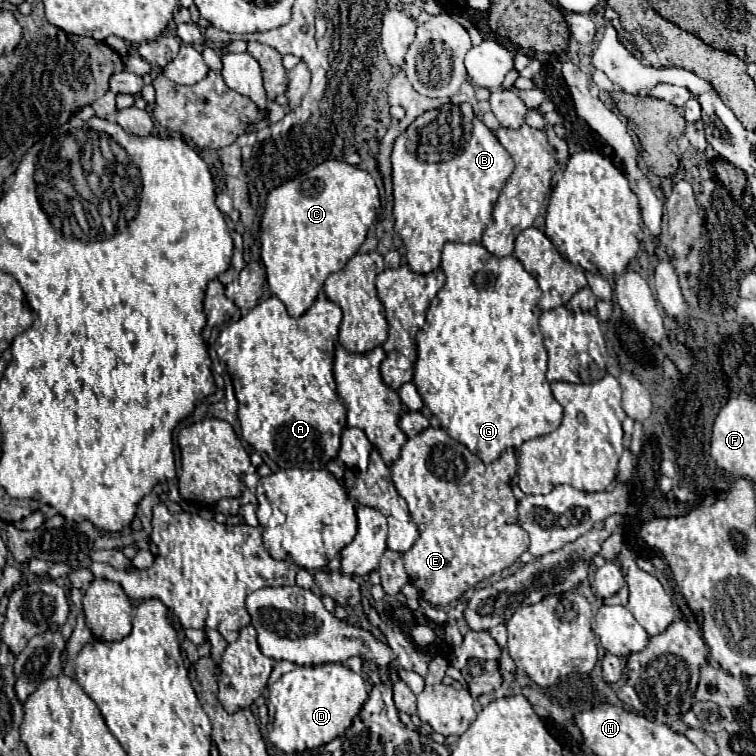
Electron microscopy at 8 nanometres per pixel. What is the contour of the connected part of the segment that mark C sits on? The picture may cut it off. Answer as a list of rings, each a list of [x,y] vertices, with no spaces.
[[[329,159],[311,169],[309,173],[285,185],[273,189],[267,197],[265,213],[261,217],[261,261],[267,269],[267,283],[273,295],[277,295],[291,317],[303,315],[311,303],[317,299],[325,279],[343,269],[347,261],[359,251],[361,243],[367,237],[369,227],[377,221],[377,211],[381,209],[379,191],[373,177],[345,161]]]

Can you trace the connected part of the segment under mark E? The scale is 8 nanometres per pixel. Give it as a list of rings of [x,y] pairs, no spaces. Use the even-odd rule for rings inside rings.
[[[429,427],[403,445],[401,457],[391,465],[391,479],[397,493],[409,503],[409,513],[419,527],[419,541],[403,555],[403,561],[411,583],[425,601],[431,605],[449,605],[479,581],[513,565],[527,551],[529,535],[517,525],[517,499],[511,491],[515,473],[517,457],[513,449],[505,449],[493,463],[483,463],[441,427]]]

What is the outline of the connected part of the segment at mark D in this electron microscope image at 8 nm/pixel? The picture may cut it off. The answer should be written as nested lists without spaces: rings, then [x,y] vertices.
[[[341,663],[295,667],[269,687],[269,741],[285,753],[321,747],[351,727],[365,701],[367,683]]]

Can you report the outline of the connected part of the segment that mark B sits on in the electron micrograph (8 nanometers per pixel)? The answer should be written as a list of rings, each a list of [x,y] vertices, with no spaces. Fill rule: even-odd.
[[[441,105],[417,117],[405,133],[401,133],[391,153],[392,184],[395,207],[395,231],[405,245],[407,263],[415,273],[429,273],[439,267],[441,249],[447,241],[471,243],[481,241],[481,235],[491,221],[493,205],[513,171],[513,159],[497,141],[495,133],[475,117],[469,107],[469,117],[463,117],[461,105]]]

